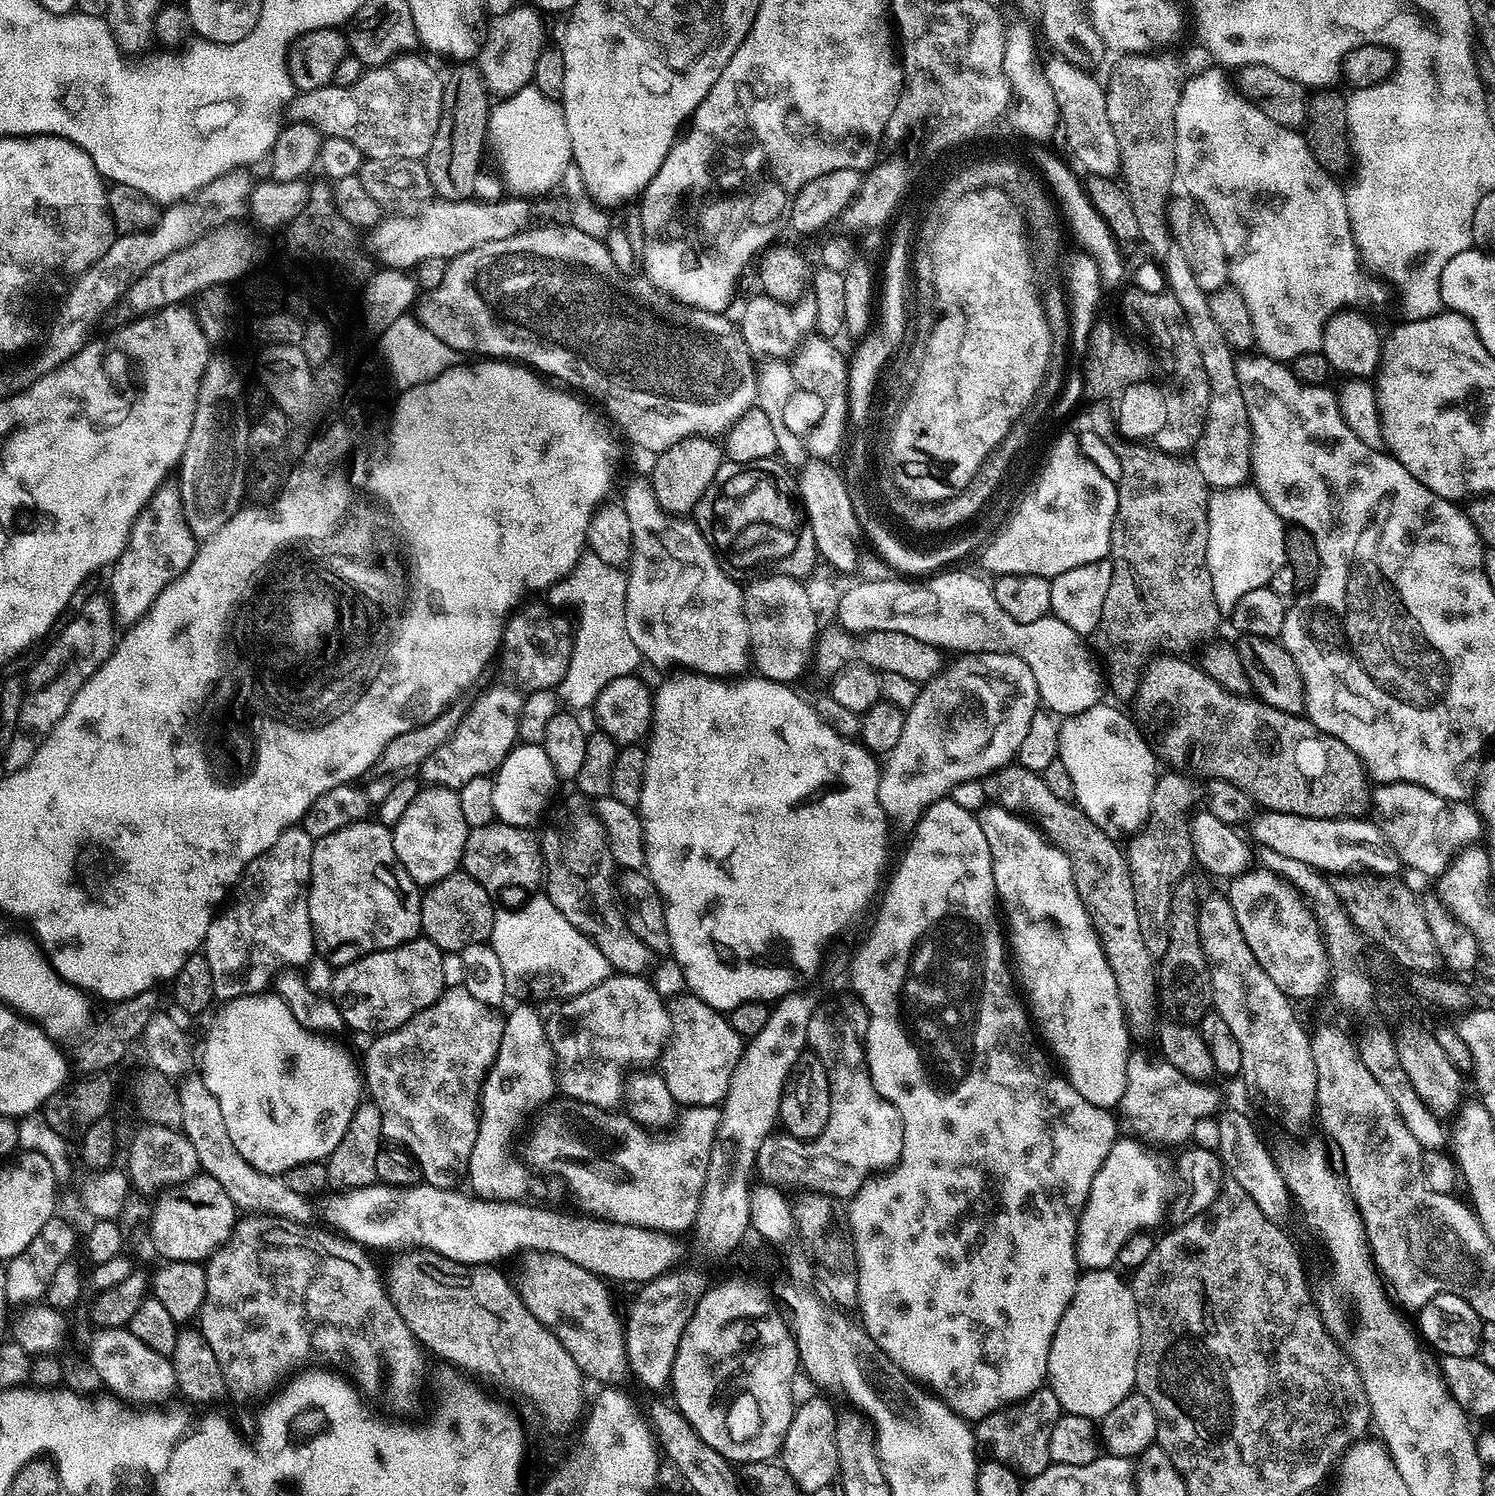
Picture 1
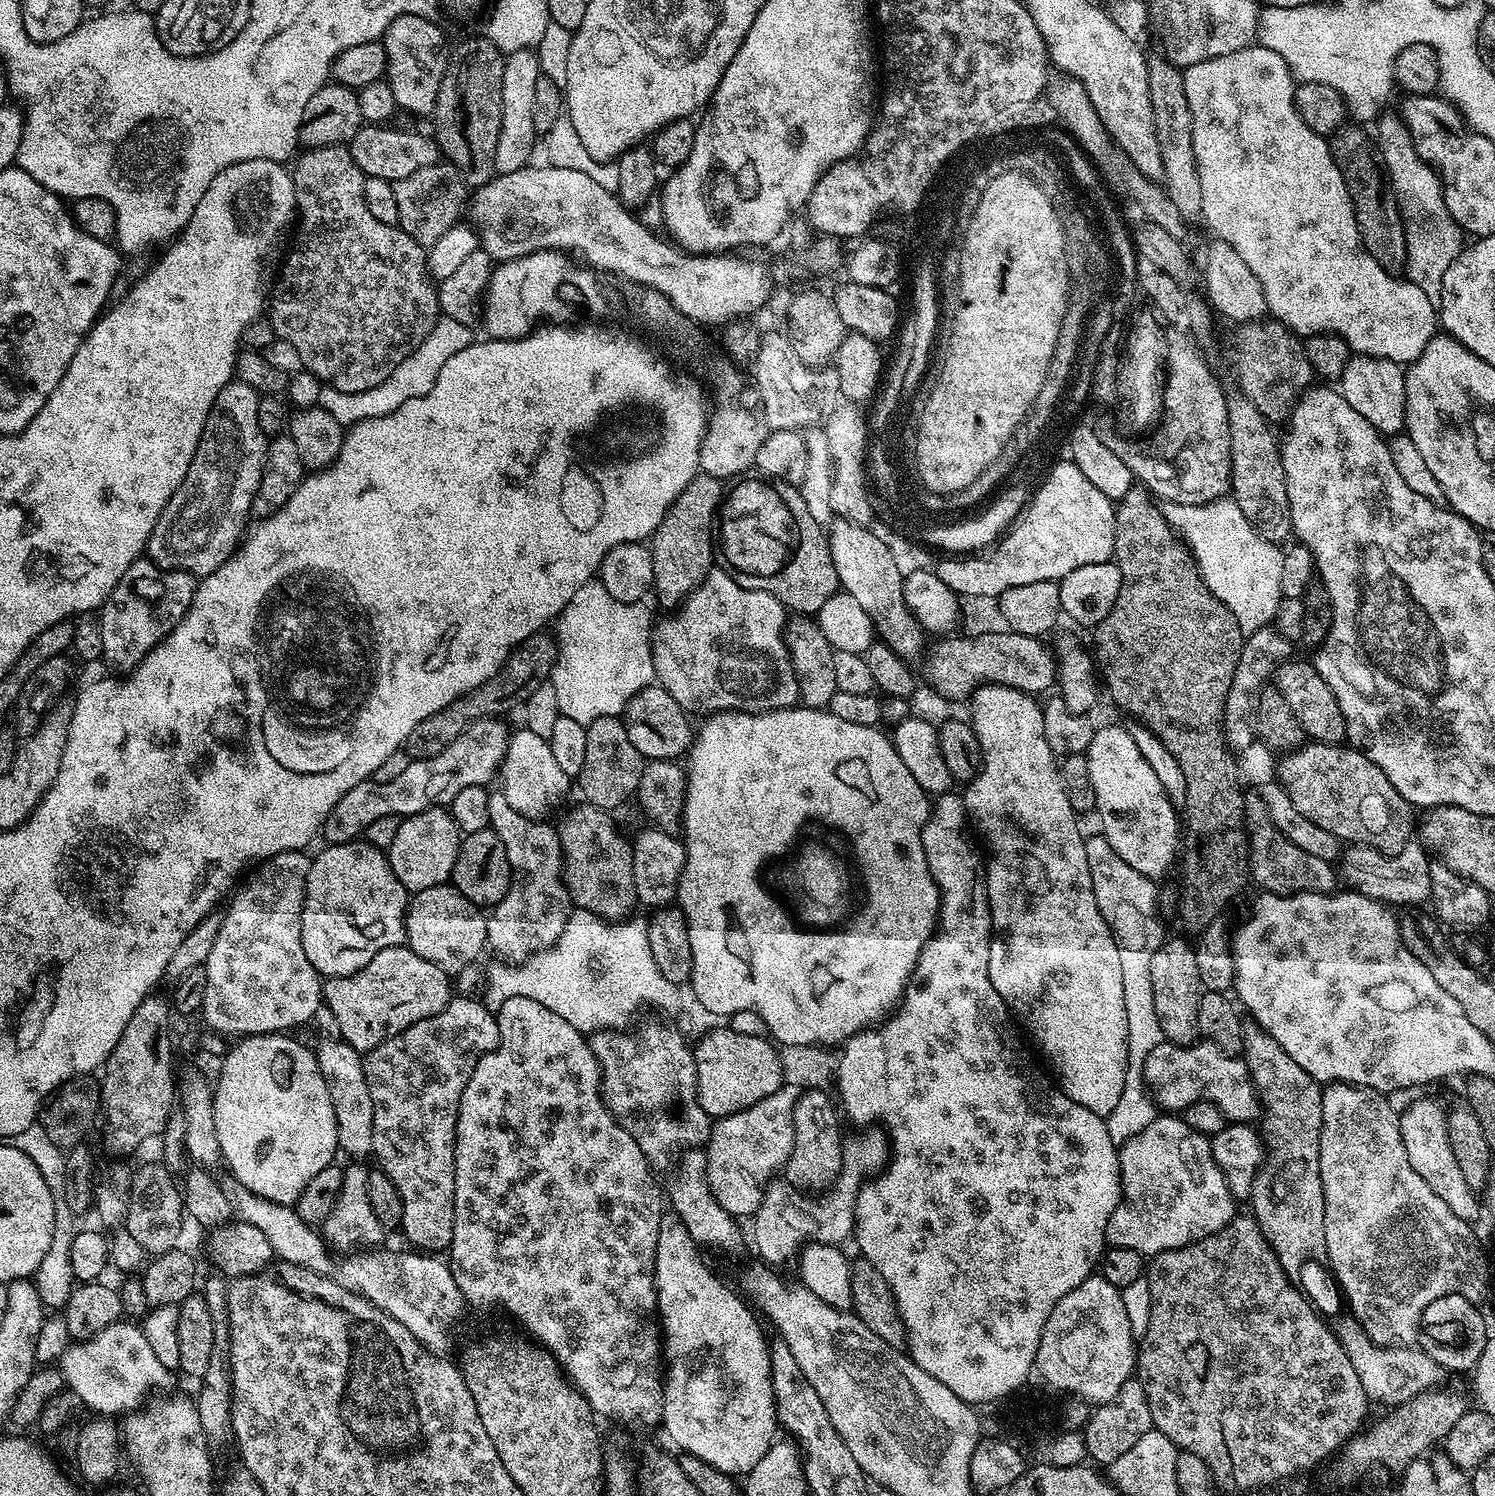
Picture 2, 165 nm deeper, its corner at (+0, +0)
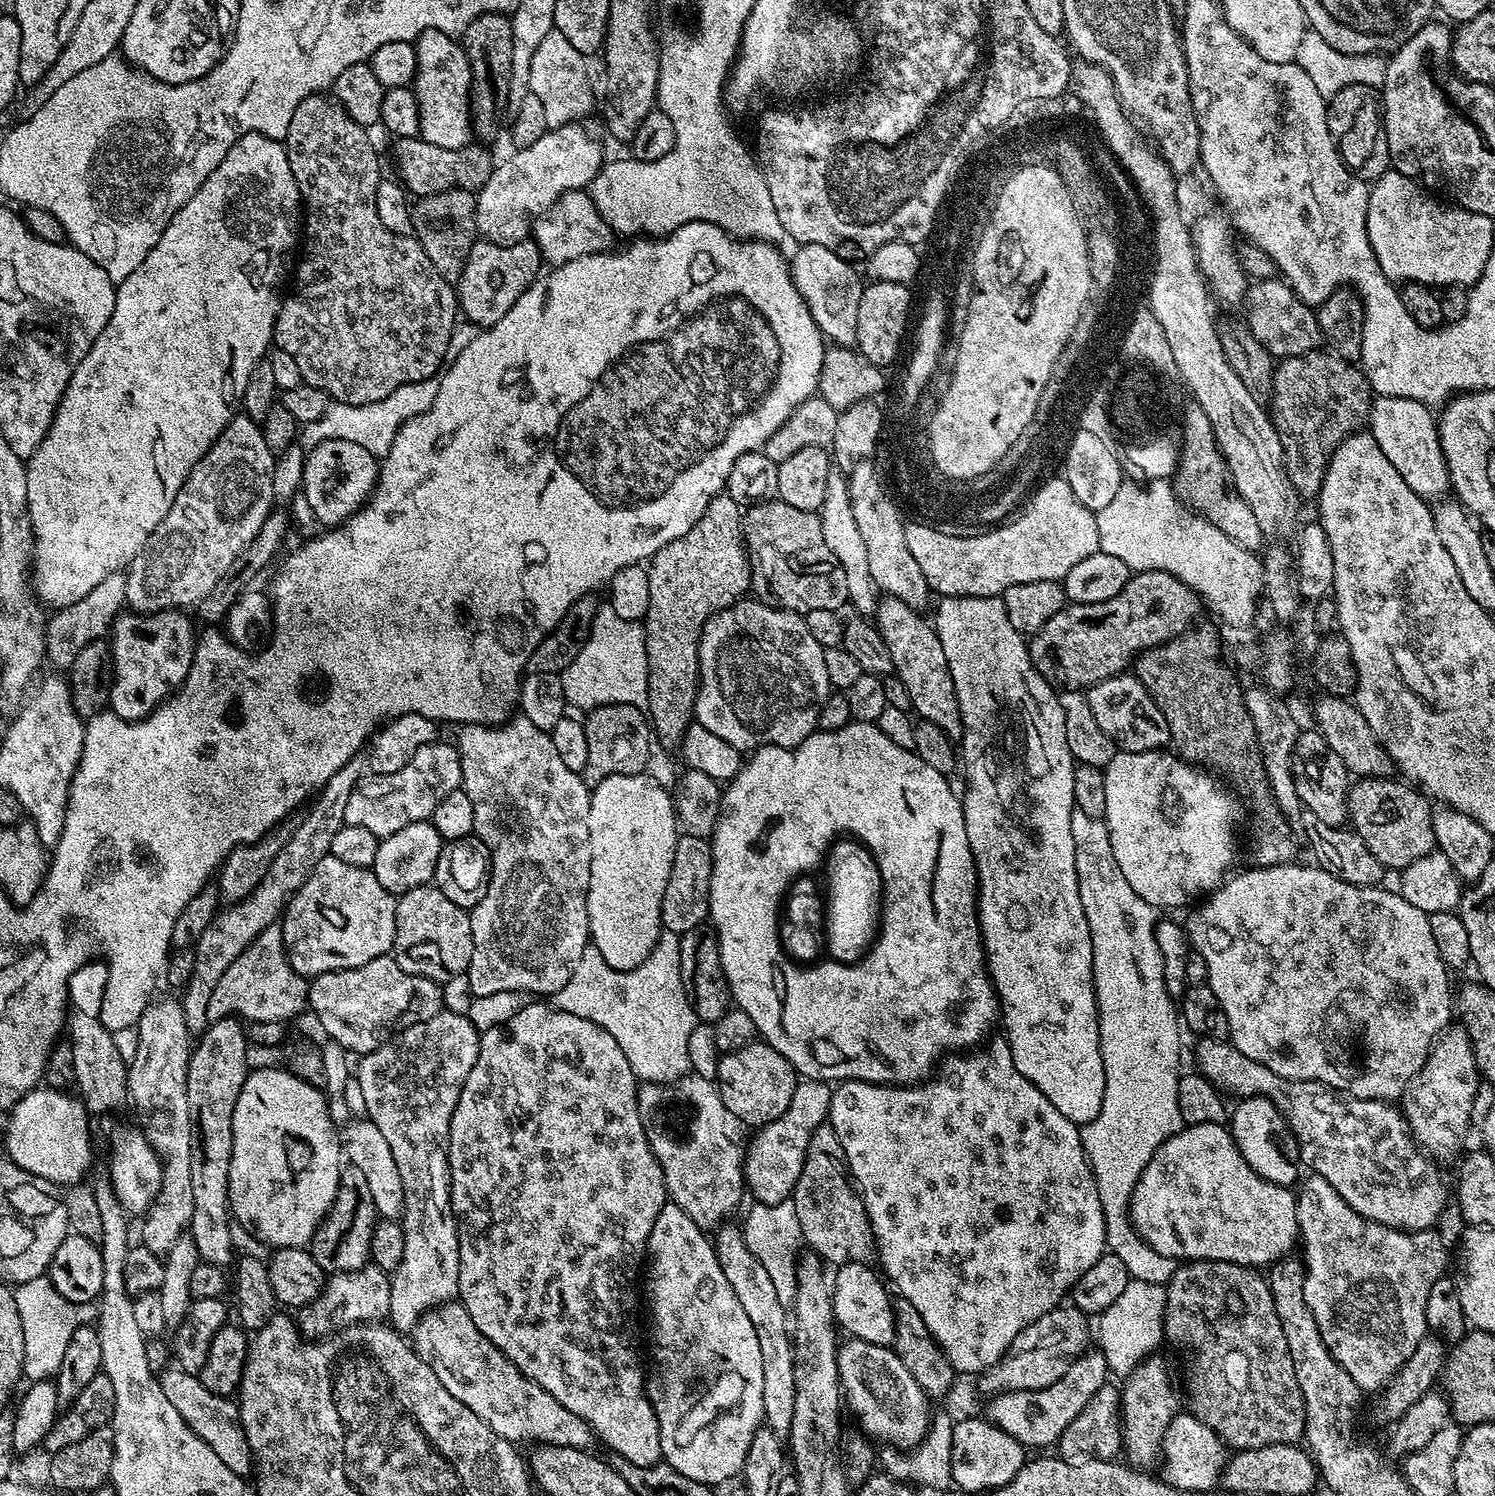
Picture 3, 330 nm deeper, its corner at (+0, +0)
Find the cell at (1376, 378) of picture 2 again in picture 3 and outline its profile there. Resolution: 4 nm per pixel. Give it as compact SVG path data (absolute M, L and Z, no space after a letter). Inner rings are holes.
M1376 396L1368 412L1366 425L1374 442L1378 442L1378 450L1382 450L1382 454L1386 454L1386 458L1394 465L1394 470L1402 474L1406 486L1410 486L1414 494L1429 502L1443 497L1450 488L1450 474L1448 463L1442 454L1438 420L1434 412L1432 416L1432 412L1429 405L1414 398Z

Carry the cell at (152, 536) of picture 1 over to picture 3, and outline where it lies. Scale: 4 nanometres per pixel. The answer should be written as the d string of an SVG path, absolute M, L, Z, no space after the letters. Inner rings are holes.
M124 610L112 621L112 689L108 691L108 702L114 714L124 720L145 720L180 687L192 668L194 631L188 615L184 610L147 614Z

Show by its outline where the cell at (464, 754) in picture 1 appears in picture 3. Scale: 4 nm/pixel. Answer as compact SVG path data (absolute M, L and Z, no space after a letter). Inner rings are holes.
M442 742L424 745L397 773L365 775L346 801L344 822L350 826L366 826L370 834L383 838L402 830L402 826L431 818L438 802L442 802L450 790L461 787L461 784L462 766L455 747Z

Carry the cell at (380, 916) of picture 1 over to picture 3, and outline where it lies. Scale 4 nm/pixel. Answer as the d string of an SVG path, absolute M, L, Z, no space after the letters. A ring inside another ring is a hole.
M326 855L322 858L322 862L318 862L318 866L314 866L314 870L310 874L310 878L306 878L306 882L296 891L296 895L288 901L282 913L282 927L284 929L284 949L288 952L288 961L292 969L305 978L315 978L321 976L324 972L337 972L343 968L357 968L358 966L366 966L366 962L370 962L379 956L389 955L392 951L392 943L394 942L394 934L396 933L396 901L397 897L393 893L386 891L382 886L382 882L378 882L378 878L372 873L371 868L359 868L358 866L350 866L350 862L342 862L342 858L334 858Z

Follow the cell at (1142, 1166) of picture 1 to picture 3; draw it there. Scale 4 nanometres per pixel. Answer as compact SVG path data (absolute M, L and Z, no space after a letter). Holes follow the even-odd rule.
M1224 1124L1187 1125L1178 1134L1166 1138L1154 1150L1154 1158L1146 1162L1146 1170L1142 1170L1134 1186L1128 1216L1136 1233L1151 1248L1180 1262L1225 1260L1260 1270L1285 1259L1291 1253L1288 1251L1298 1244L1296 1192L1252 1170Z

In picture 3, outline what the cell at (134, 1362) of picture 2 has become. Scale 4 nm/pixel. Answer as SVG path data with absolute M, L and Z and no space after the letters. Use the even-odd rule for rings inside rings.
M179 1366L171 1367L165 1370L164 1376L162 1372L159 1381L164 1388L166 1398L174 1402L174 1410L182 1414L186 1426L190 1426L190 1430L194 1430L198 1438L207 1442L214 1450L214 1454L218 1454L218 1458L222 1458L222 1462L226 1462L226 1466L234 1470L234 1474L245 1478L251 1477L254 1472L254 1457L246 1442L244 1427L240 1424L237 1405L229 1397L219 1396L206 1390L206 1386L202 1386L199 1375L186 1372Z

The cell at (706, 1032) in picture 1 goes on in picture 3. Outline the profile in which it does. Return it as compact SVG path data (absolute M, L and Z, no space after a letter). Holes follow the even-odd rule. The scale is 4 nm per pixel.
M753 1042L719 1057L715 1083L729 1117L758 1129L786 1114L786 1106L790 1106L794 1098L798 1073L782 1054L778 1054L778 1050L763 1042Z

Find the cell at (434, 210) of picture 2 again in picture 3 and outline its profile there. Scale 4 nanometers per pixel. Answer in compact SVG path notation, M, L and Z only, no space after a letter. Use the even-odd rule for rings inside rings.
M460 188L421 196L412 204L412 236L426 250L426 258L434 262L434 270L455 286L460 281L466 258L478 239L476 230L476 192Z

